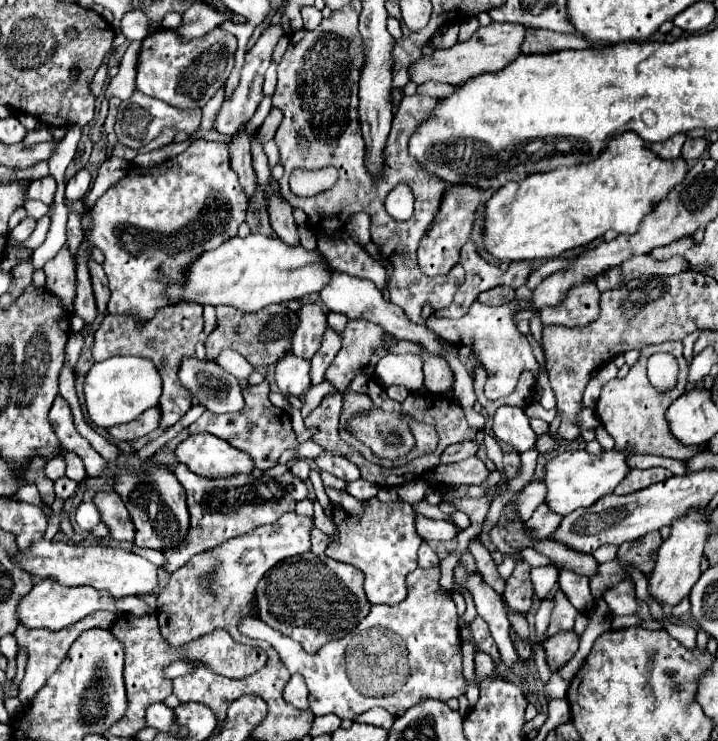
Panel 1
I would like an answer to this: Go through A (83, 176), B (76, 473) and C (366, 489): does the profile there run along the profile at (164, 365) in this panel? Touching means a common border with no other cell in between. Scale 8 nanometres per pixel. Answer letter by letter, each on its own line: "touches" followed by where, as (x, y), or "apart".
A: apart
B: apart
C: apart

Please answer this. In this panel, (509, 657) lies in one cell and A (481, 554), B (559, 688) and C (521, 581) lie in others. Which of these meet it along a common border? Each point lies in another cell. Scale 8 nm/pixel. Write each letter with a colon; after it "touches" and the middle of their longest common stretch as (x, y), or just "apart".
A: touches (488, 584)
B: apart
C: touches (504, 601)

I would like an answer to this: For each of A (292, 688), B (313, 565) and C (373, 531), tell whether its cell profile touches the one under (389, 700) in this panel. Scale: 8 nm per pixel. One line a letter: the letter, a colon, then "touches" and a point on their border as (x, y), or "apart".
A: touches (306, 686)
B: touches (301, 644)
C: touches (406, 592)

